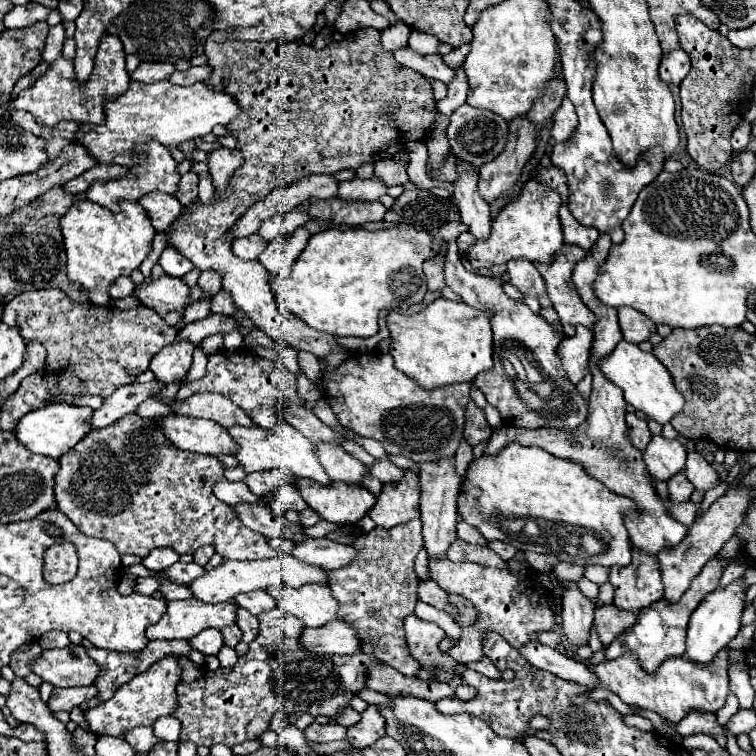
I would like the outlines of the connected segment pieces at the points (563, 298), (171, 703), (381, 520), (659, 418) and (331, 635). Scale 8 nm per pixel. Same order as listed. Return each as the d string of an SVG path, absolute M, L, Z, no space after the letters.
M564 244L562 250L558 252L558 258L554 260L554 266L534 264L546 282L548 296L554 304L554 310L560 316L560 324L566 336L574 336L574 328L578 324L592 328L592 324L596 322L594 314L584 306L572 282L572 270L584 256L586 250L582 250L580 246Z
M166 656L162 662L150 666L150 670L134 676L128 684L104 704L90 708L84 716L94 734L110 734L124 738L124 734L136 726L152 726L160 716L170 716L176 710L176 684L180 682L180 666L176 656Z
M406 472L404 482L384 486L368 516L380 528L394 528L408 520L420 518L420 486L414 472Z
M620 342L614 352L600 362L600 370L608 380L612 380L618 388L622 388L624 398L634 410L642 410L658 424L668 424L676 414L684 408L684 398L674 386L674 378L668 372L668 368L650 352L642 352L636 344Z
M332 622L318 630L306 628L300 642L316 654L358 654L362 648L358 630L350 622Z

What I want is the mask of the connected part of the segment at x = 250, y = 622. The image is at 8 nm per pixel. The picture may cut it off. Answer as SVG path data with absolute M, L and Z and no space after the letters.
M238 608L238 612L236 612L236 624L244 632L244 636L242 636L244 642L252 642L258 636L258 618L252 616L250 612L246 612L244 608Z

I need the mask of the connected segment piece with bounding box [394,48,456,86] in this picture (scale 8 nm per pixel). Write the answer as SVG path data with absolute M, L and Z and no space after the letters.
M400 48L400 50L394 50L394 58L398 58L398 62L402 62L402 66L410 66L412 70L418 70L420 74L430 76L434 80L440 80L446 86L456 76L456 70L446 66L440 56L420 56L420 54L412 52L410 48Z

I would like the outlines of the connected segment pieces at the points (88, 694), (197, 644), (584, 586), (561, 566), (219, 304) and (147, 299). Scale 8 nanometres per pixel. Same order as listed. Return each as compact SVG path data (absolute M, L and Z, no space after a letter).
M94 686L84 688L56 688L48 700L50 712L70 712L72 708L80 706L84 700L90 700L96 696Z
M202 630L202 634L196 634L192 640L190 640L192 648L200 650L202 654L210 656L210 654L218 654L218 650L222 648L224 644L224 638L222 638L222 632L220 630Z
M582 578L580 584L578 584L578 588L580 588L582 594L586 594L586 598L588 598L594 606L604 606L604 604L600 604L600 600L598 600L598 584Z
M558 562L554 566L554 574L560 582L578 582L584 576L584 566L578 564L568 564L568 562Z
M221 289L212 299L211 313L224 313L236 316L238 310L233 304L230 294Z
M162 276L160 280L152 280L150 284L138 284L136 296L144 306L150 306L156 310L160 318L164 318L168 312L184 310L190 306L190 286L182 278Z

